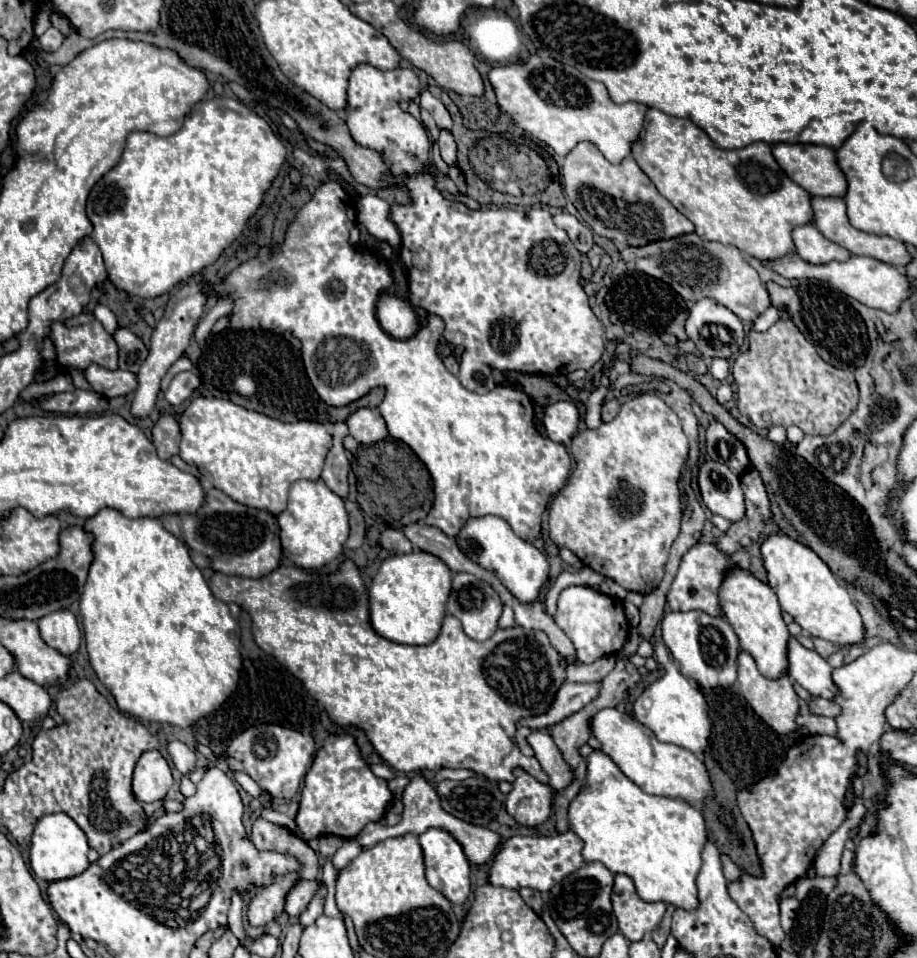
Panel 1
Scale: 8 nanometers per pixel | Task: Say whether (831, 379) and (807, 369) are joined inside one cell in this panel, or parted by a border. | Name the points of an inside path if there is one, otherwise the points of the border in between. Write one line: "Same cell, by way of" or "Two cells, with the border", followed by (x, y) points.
Same cell, by way of (812, 387)

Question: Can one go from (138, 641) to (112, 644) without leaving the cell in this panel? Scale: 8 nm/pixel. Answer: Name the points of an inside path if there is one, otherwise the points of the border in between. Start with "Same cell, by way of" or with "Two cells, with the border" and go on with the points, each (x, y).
Same cell, by way of (125, 644)

